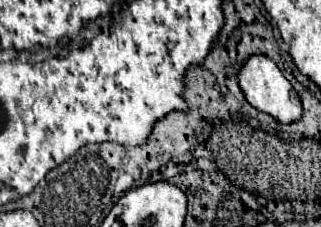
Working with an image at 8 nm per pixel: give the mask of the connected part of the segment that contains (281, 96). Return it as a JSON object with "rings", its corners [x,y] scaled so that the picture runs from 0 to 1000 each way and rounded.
{"rings":[[[813,238],[776,247],[776,264],[763,264],[763,282],[751,291],[745,379],[751,379],[763,432],[769,432],[769,449],[782,467],[794,467],[813,493],[844,502],[857,529],[869,529],[869,537],[919,537],[919,529],[938,520],[938,441],[913,405],[913,379],[875,326],[875,308],[863,300],[863,282],[844,256],[813,247]]]}

